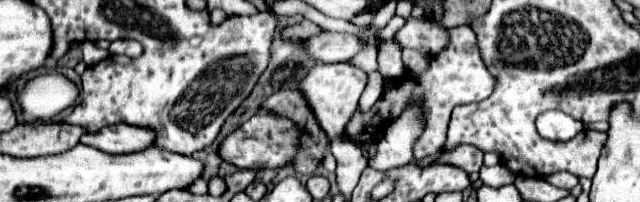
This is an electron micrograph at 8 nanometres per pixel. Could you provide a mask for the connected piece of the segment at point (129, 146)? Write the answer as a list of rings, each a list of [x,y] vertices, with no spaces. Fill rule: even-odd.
[[[114,123],[108,127],[102,127],[98,133],[88,135],[84,133],[80,143],[96,147],[104,153],[134,153],[150,147],[154,141],[152,131],[142,131],[140,127],[130,127],[126,123]]]

